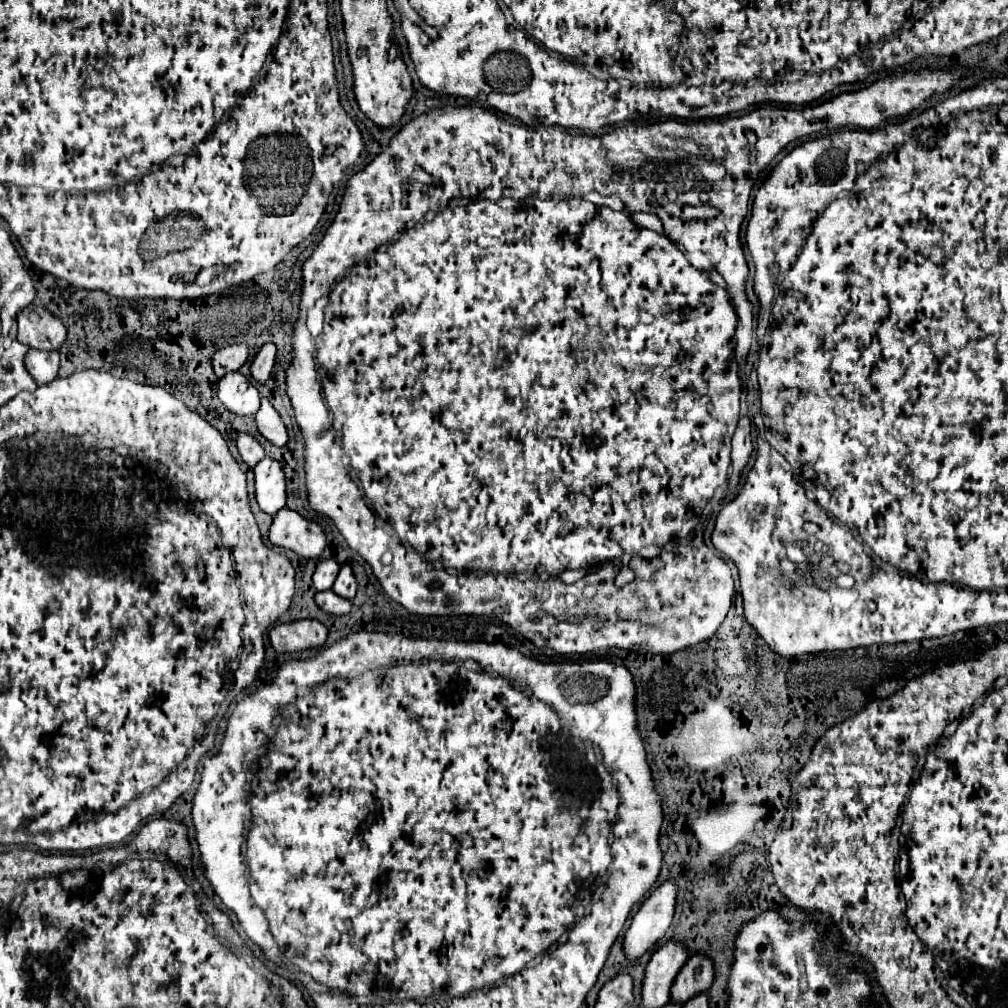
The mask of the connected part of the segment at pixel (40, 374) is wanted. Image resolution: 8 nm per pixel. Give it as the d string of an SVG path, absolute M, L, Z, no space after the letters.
M30 348L26 358L26 370L36 380L38 386L50 384L58 376L58 352L56 350L34 350Z

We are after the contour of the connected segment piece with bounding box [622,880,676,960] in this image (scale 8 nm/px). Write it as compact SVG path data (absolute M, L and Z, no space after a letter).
M672 880L664 882L648 896L624 934L622 950L626 960L638 960L666 934L668 926L672 924L674 898L676 884Z

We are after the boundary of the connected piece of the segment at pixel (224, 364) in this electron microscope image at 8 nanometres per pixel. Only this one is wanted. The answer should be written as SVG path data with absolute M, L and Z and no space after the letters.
M232 344L226 348L220 348L214 356L212 356L212 368L214 374L218 378L222 378L222 374L228 372L236 372L240 370L240 366L246 362L250 348L246 344Z

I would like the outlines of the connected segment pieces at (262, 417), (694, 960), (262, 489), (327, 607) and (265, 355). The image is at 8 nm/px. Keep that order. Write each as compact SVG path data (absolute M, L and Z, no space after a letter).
M264 398L260 404L260 410L256 412L256 426L258 432L272 442L274 446L286 446L288 442L288 432L286 426L282 422L282 418L278 416L278 412L274 410L274 406Z
M700 954L690 956L672 984L670 1002L678 1002L680 1006L686 1004L690 998L708 992L712 980L714 980L714 968L710 964L710 958Z
M264 458L254 468L256 474L256 500L262 512L274 516L286 504L284 472L278 460Z
M332 590L326 592L318 592L316 594L316 604L320 610L324 610L330 616L344 616L352 610L352 604L346 598L336 596Z
M264 344L258 354L254 356L252 364L250 364L250 374L254 380L258 380L260 384L264 384L270 378L272 366L274 366L274 358L276 358L276 346L274 344Z

